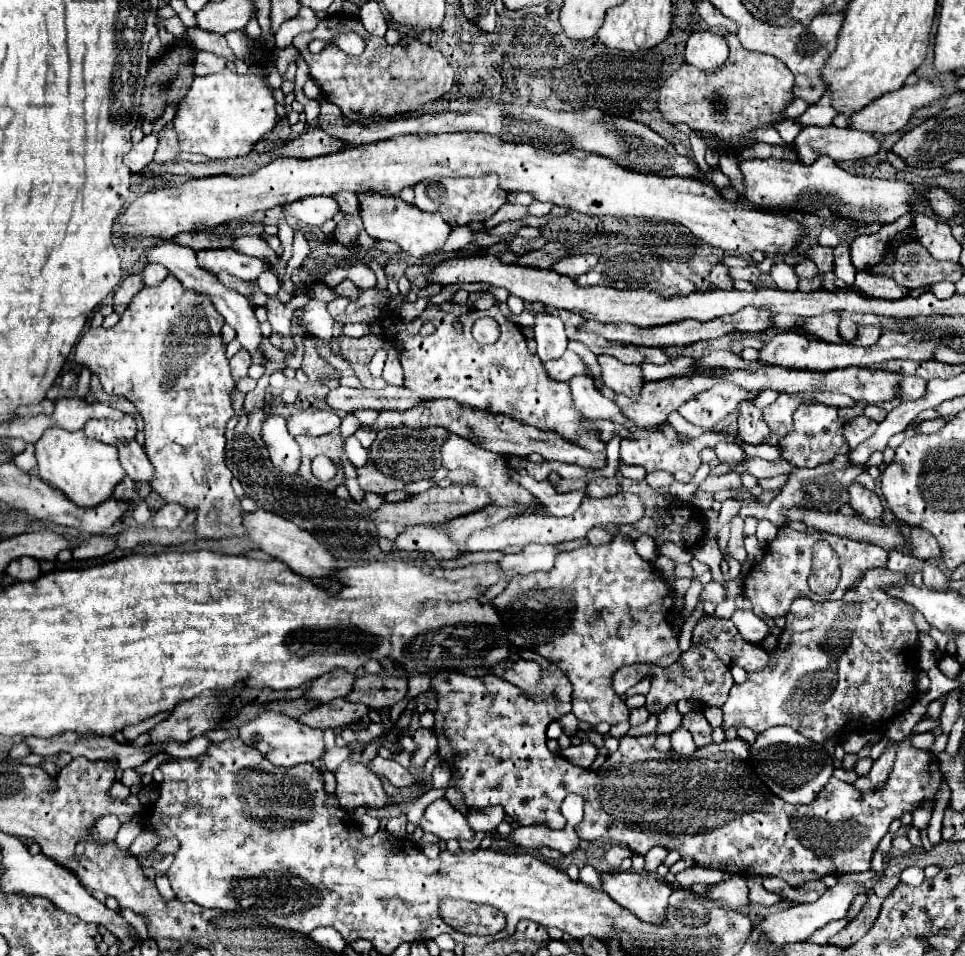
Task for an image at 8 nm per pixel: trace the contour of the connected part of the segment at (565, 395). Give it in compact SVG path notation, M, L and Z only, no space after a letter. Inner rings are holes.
M429 305L421 317L415 321L403 321L399 317L385 319L385 337L391 337L391 325L395 325L393 345L399 351L399 361L405 371L405 387L419 393L425 399L455 399L457 403L465 403L471 407L487 409L491 413L509 415L521 423L535 425L543 431L555 431L567 439L577 437L575 443L589 451L605 451L605 443L599 441L597 433L577 435L577 425L583 415L573 409L569 383L551 381L543 369L541 359L527 349L527 339L519 331L517 325L501 319L501 335L493 345L479 345L471 337L473 319L483 315L501 315L497 307L489 311L469 311L459 317L465 331L457 333L453 323L455 315L443 313L437 305ZM433 321L437 331L431 337L421 336L420 329L426 323ZM461 391L461 397L459 397Z

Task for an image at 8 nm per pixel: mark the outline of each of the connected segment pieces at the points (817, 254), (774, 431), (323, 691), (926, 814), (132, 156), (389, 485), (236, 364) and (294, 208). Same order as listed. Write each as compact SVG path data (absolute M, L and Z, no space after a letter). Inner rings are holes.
M813 247L809 251L809 259L817 265L819 273L827 273L833 271L833 249L831 247Z
M781 395L773 405L763 409L765 421L771 427L771 437L769 437L769 445L777 445L777 437L791 431L791 421L793 421L793 413L795 409L801 405L803 401L791 395Z
M337 669L333 673L327 673L319 679L313 681L313 685L305 691L305 697L311 697L315 701L329 701L329 699L337 699L337 697L347 697L347 693L351 691L353 683L355 683L357 675L349 675L343 669Z
M923 805L923 809L917 809L913 813L913 827L915 829L925 829L929 825L929 819L931 819L931 807L929 805Z
M155 133L143 137L143 141L139 141L127 155L125 155L125 165L133 171L139 173L145 165L149 165L153 161L153 153L157 149L157 141L155 141Z
M369 459L363 467L355 469L357 471L357 481L361 485L361 489L365 493L375 493L375 495L385 495L389 491L403 491L407 487L405 481L385 475L383 471L379 471L373 461Z
M241 349L241 351L235 355L235 359L231 359L231 373L232 376L235 377L235 381L239 381L241 377L247 375L249 365L251 365L251 355L249 355L245 349ZM239 371L245 371L245 375L241 375Z
M305 197L283 205L283 215L295 219L301 225L321 227L325 221L333 219L339 213L339 205L333 197Z

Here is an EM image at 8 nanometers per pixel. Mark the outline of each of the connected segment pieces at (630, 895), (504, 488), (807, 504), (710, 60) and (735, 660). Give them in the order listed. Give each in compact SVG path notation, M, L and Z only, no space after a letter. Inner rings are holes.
M635 871L599 873L601 885L613 901L617 901L643 921L663 921L671 887L661 881L645 881L637 885L637 875L639 873Z
M451 435L445 443L443 443L443 449L441 449L441 455L443 455L443 465L447 469L457 469L457 467L465 467L469 471L473 471L477 475L475 479L475 487L481 487L485 489L491 499L493 499L493 505L513 505L513 503L533 503L535 497L525 491L521 485L515 485L507 475L505 475L505 459L503 455L495 455L493 451L487 451L483 447L477 447L475 443L459 437L459 435Z
M847 455L835 457L835 461L831 461L827 465L813 467L813 469L795 469L789 473L787 483L781 487L781 491L775 495L775 499L767 507L743 507L741 515L767 519L777 527L785 527L789 523L789 519L781 513L781 509L803 507L803 509L819 509L819 511L833 511L835 513L843 505L849 503L849 485L863 471L865 469L861 465L847 465Z
M709 31L693 33L685 47L685 61L703 71L715 71L727 61L729 49L723 35L713 35Z
M703 617L693 629L691 643L711 647L729 667L739 665L745 671L763 669L769 661L769 653L761 645L747 643L737 635L731 619Z

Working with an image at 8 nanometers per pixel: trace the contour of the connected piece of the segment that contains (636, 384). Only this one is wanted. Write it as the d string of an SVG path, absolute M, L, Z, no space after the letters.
M599 355L597 357L601 365L601 381L613 389L615 393L621 393L625 397L639 397L639 389L643 387L643 379L639 377L637 365L625 365L613 355Z

